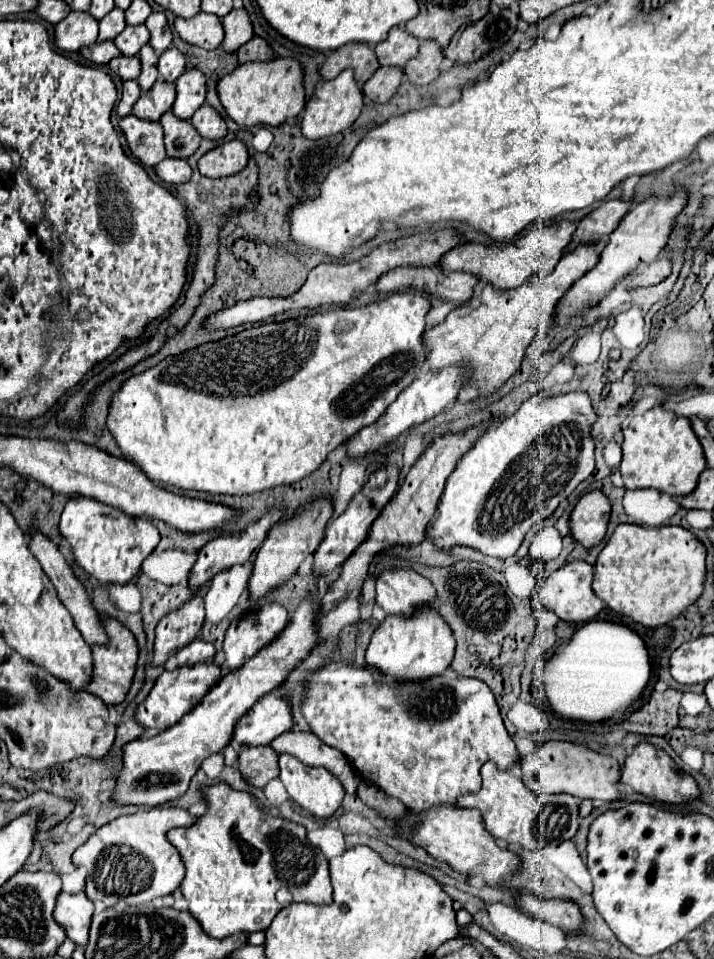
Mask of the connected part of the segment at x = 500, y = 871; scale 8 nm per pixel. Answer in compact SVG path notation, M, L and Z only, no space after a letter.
M438 806L424 814L412 814L408 822L420 822L420 830L412 836L412 844L422 846L428 854L438 860L448 862L456 872L466 876L480 876L488 886L496 890L504 890L504 876L514 874L522 862L520 856L502 850L496 838L486 830L484 818L478 810L464 810L458 806Z

